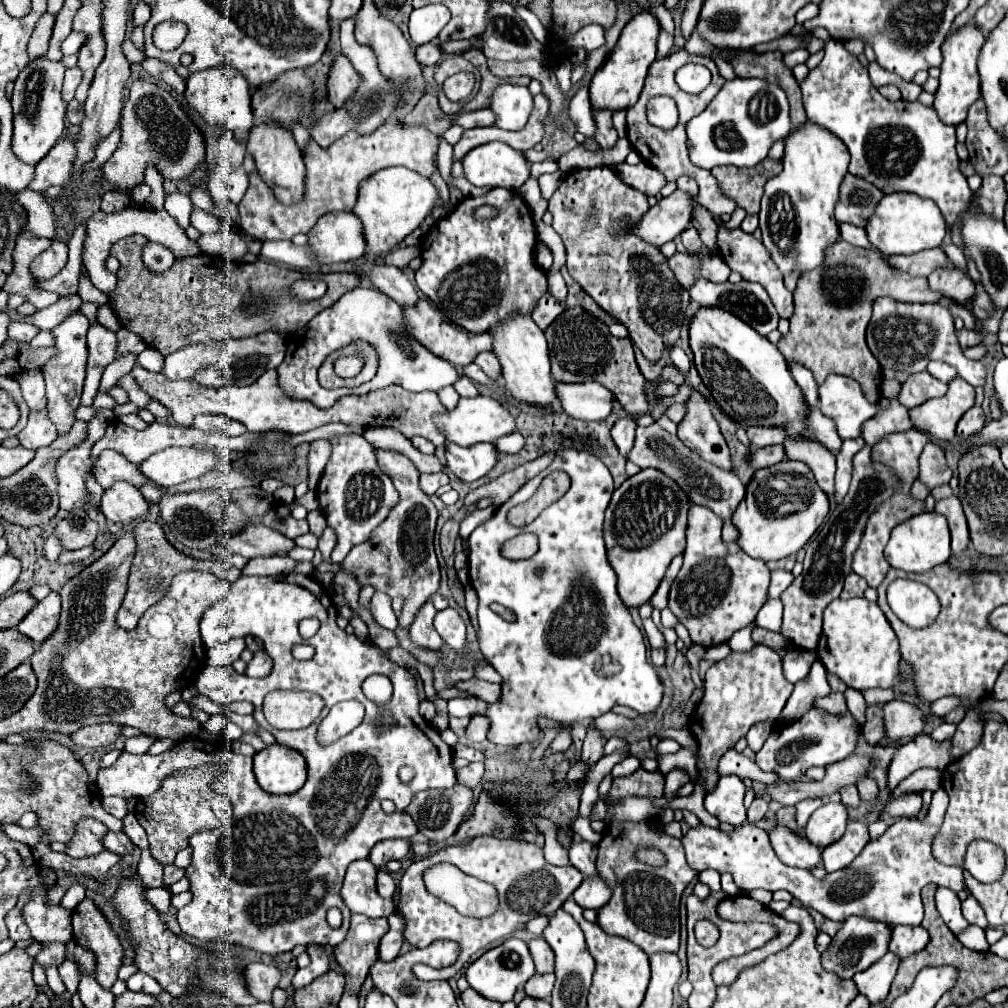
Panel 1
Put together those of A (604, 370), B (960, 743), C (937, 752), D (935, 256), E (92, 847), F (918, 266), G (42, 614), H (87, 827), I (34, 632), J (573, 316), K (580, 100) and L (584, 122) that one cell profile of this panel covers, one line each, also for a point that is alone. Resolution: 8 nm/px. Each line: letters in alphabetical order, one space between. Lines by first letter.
A J
B
C
D F
E H
G I
K L

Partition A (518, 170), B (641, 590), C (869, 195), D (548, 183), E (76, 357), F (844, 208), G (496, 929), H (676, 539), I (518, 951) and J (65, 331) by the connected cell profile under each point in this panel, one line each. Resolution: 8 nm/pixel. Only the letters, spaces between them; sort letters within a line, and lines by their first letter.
A
B H
C F
D
E J
G
I

